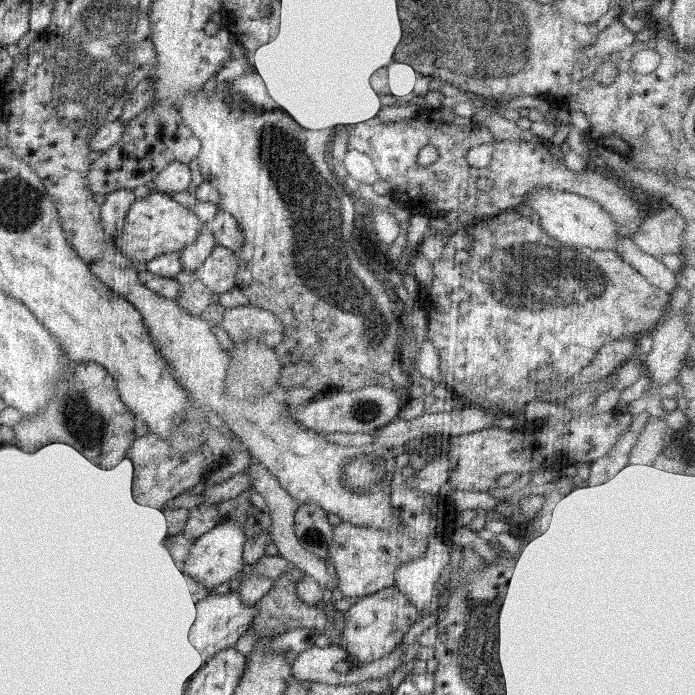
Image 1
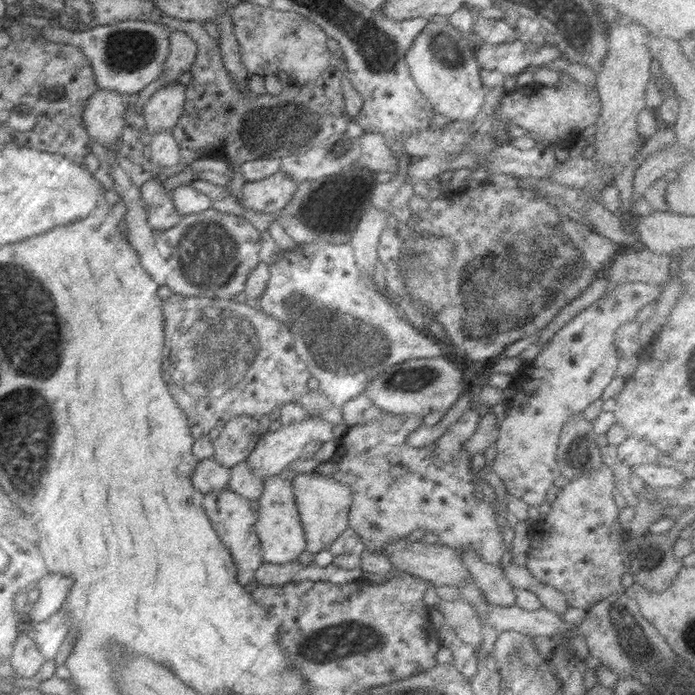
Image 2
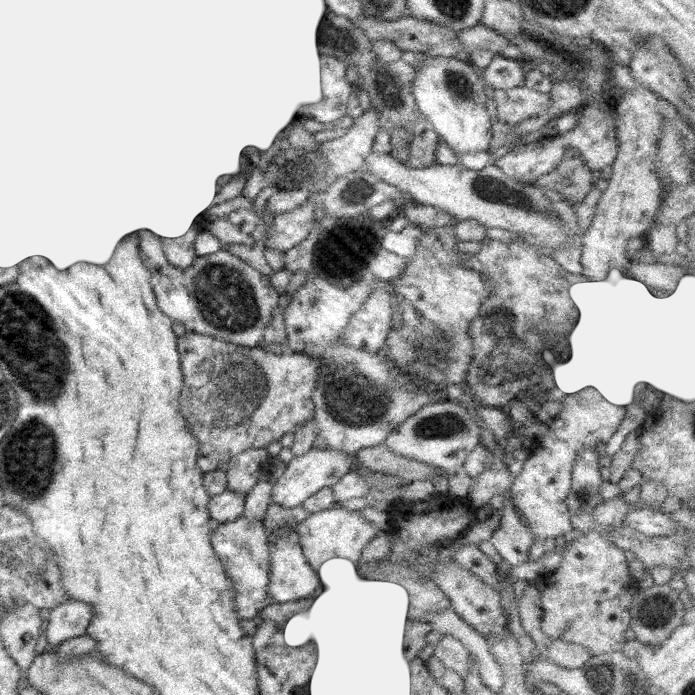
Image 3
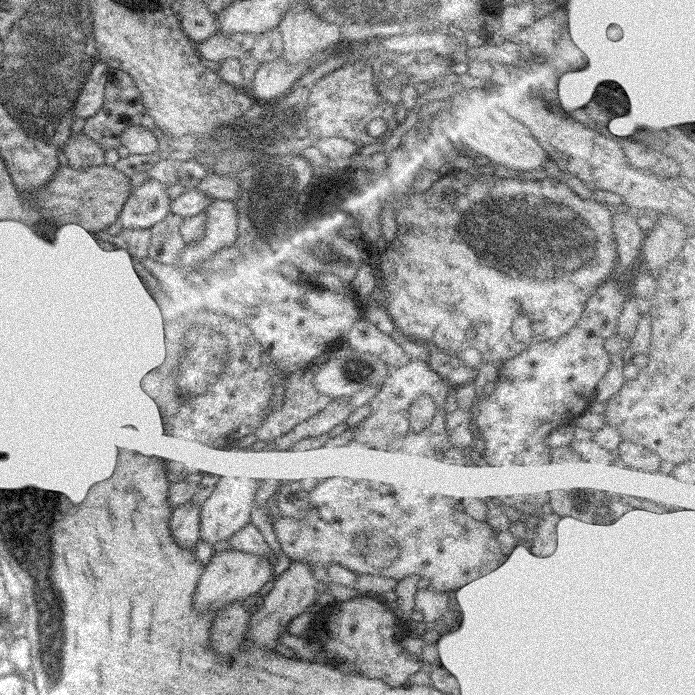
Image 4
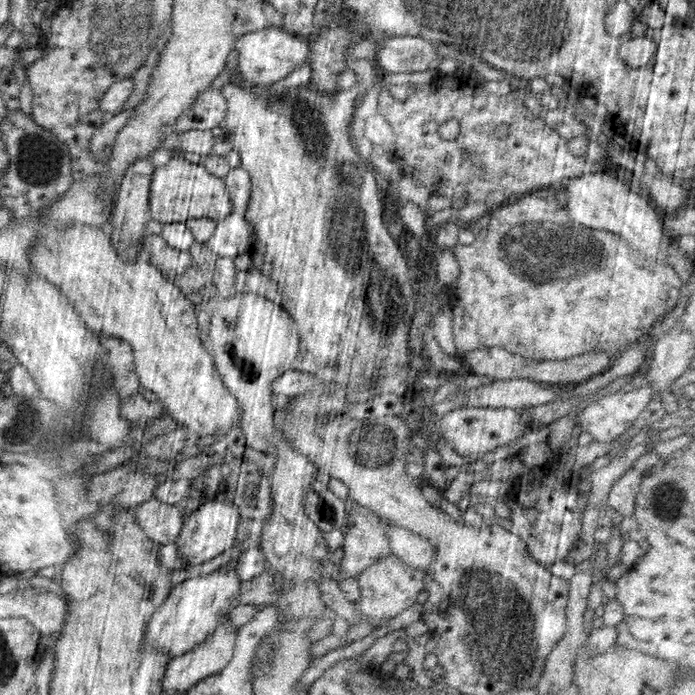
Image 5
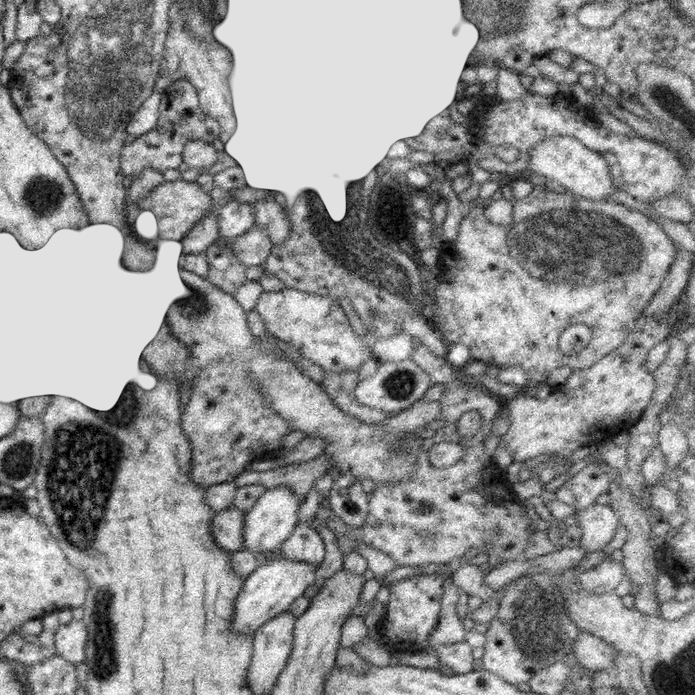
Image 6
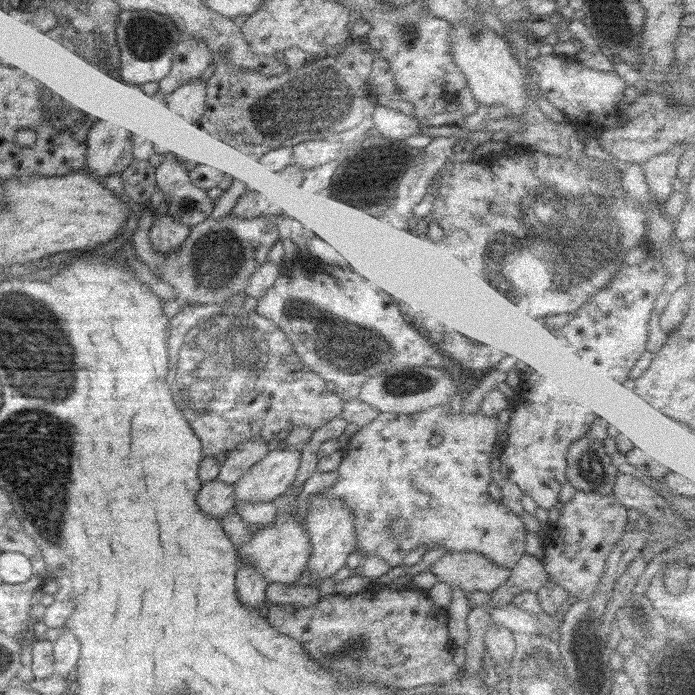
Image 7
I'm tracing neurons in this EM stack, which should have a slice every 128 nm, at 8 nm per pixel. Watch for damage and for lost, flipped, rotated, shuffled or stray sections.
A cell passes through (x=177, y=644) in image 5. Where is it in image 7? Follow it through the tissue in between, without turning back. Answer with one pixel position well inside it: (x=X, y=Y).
(x=281, y=551)

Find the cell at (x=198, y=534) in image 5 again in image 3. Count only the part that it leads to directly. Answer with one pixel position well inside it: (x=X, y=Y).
(x=306, y=475)

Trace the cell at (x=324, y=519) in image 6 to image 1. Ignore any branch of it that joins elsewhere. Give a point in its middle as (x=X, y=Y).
(x=280, y=611)

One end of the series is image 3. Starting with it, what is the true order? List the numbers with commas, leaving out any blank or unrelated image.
3, 2, 7, 4, 6, 1, 5

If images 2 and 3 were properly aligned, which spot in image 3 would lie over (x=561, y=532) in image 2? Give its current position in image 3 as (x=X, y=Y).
(x=567, y=581)

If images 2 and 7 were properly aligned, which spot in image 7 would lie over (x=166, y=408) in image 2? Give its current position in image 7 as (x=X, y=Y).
(x=177, y=421)

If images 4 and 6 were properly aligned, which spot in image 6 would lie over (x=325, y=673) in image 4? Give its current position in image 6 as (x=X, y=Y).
(x=377, y=669)

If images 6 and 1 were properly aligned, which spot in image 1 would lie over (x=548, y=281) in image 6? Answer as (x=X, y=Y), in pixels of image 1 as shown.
(x=518, y=316)

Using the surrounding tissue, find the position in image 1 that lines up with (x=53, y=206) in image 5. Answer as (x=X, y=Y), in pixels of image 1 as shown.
(x=33, y=248)

